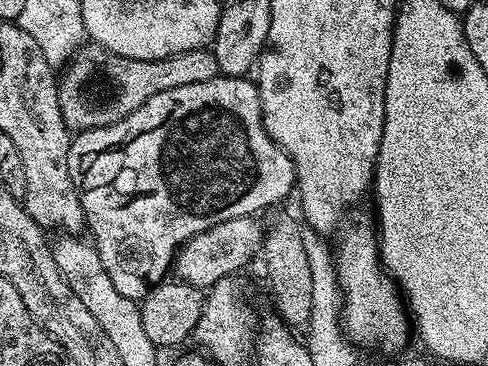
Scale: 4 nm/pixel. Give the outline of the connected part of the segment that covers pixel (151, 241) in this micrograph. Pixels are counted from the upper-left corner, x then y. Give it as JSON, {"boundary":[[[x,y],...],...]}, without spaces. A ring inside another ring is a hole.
{"boundary":[[[220,76],[213,80],[205,80],[205,84],[185,84],[181,88],[173,88],[169,92],[159,92],[141,104],[137,112],[125,116],[125,120],[117,120],[117,124],[109,124],[105,128],[78,131],[71,139],[69,152],[69,172],[75,187],[79,189],[79,199],[87,217],[86,229],[91,230],[95,250],[101,256],[101,264],[105,264],[105,272],[109,272],[109,280],[113,280],[117,292],[121,296],[141,300],[152,286],[158,286],[168,277],[172,269],[179,247],[183,246],[193,236],[213,228],[217,224],[225,224],[225,220],[234,218],[249,218],[258,215],[258,210],[266,206],[275,206],[287,197],[292,197],[296,189],[295,165],[293,160],[274,142],[263,127],[261,112],[261,96],[259,87],[250,77],[228,78]]]}

